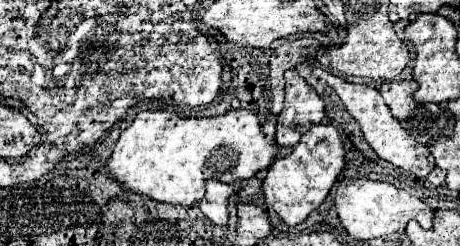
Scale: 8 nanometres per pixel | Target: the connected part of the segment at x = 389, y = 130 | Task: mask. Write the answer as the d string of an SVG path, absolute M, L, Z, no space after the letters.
M317 63L313 65L313 73L315 77L319 77L321 81L325 81L329 87L335 89L335 93L339 95L339 99L343 101L347 113L357 121L357 125L361 127L367 143L371 145L371 149L385 161L389 161L395 167L403 167L409 173L415 173L417 177L425 179L433 169L435 169L435 159L429 153L429 149L421 143L417 143L403 127L401 123L391 115L389 107L385 105L381 93L369 85L357 85L357 83L349 83L343 77L337 77L325 69L321 69Z

